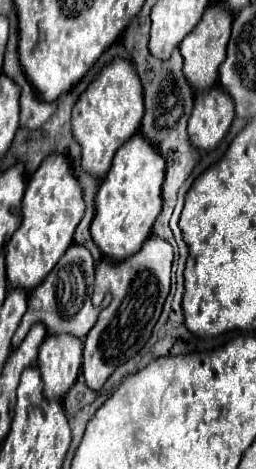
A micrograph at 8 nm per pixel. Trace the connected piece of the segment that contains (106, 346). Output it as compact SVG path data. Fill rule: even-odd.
M149 236L139 252L133 256L111 262L103 258L95 272L95 294L93 300L103 300L105 292L113 294L113 300L107 308L101 310L97 324L85 336L83 348L83 378L91 390L99 390L105 380L127 360L131 360L149 340L153 326L161 316L163 302L169 294L173 264L173 248L167 240Z

